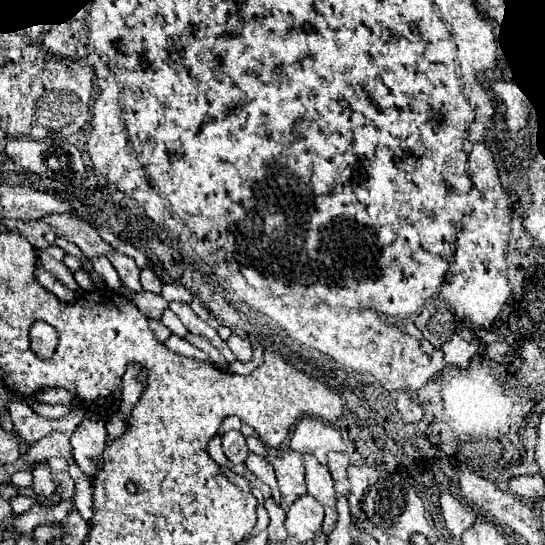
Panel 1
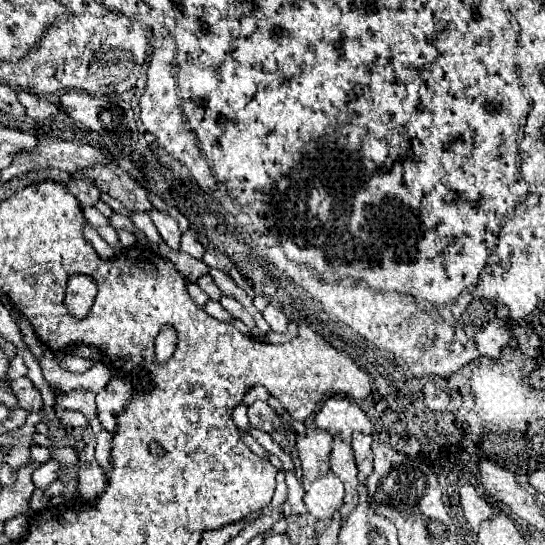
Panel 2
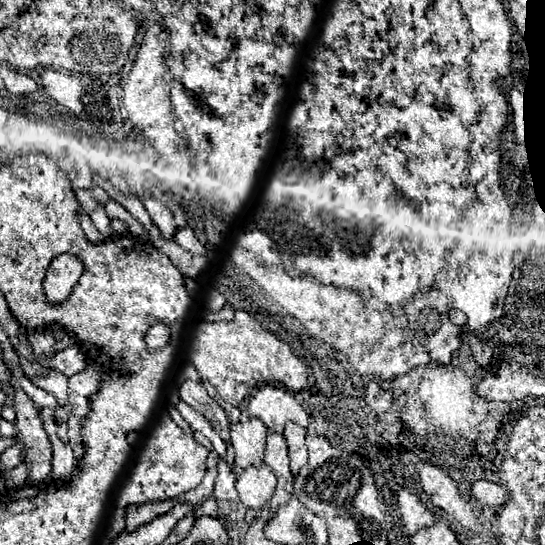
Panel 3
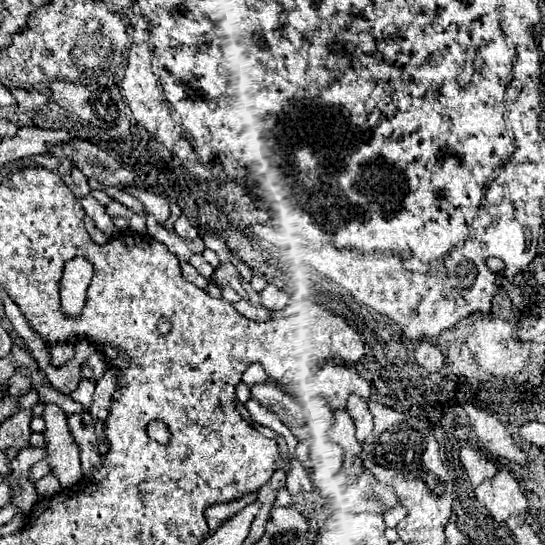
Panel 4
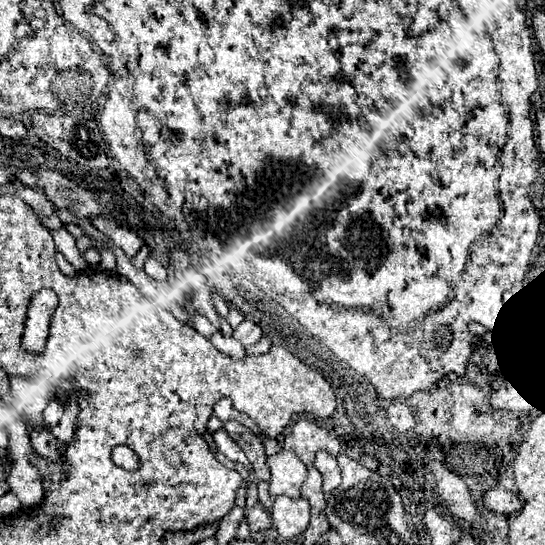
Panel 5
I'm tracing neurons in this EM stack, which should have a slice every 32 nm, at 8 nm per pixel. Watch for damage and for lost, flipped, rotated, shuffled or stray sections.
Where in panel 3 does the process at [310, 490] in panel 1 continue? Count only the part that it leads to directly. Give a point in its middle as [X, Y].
[276, 457]

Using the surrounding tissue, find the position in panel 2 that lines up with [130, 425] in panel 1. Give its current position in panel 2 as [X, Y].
[158, 386]

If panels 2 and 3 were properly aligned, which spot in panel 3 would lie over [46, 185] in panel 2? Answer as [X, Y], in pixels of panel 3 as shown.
[36, 160]

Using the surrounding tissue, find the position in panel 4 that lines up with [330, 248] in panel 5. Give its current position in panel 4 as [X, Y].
[346, 194]

